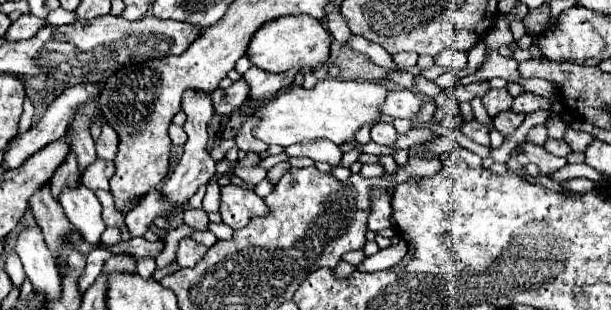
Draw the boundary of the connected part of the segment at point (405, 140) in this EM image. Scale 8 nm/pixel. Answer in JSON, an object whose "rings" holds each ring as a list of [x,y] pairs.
{"rings":[[[408,130],[404,134],[398,134],[398,140],[392,144],[392,150],[398,148],[412,148],[416,144],[422,144],[424,140],[436,140],[436,132],[432,130]]]}

